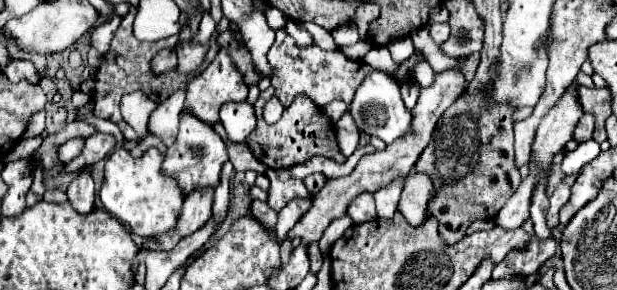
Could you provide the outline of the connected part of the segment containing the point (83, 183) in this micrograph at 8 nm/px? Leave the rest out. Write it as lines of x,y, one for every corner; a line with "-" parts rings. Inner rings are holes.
81,172
67,190
69,202
71,206
79,212
79,214
89,214
93,210
93,200
95,200
95,188
93,188
93,178
89,176
89,172

